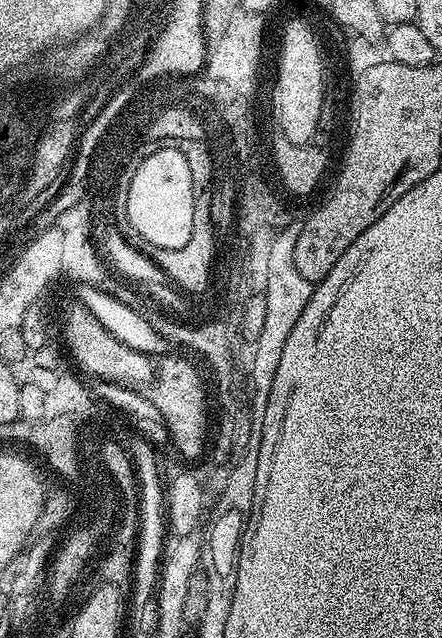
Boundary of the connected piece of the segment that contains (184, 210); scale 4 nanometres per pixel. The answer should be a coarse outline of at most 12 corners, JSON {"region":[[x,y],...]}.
{"region":[[174,145],[137,165],[127,213],[143,243],[179,250],[193,180]]}

